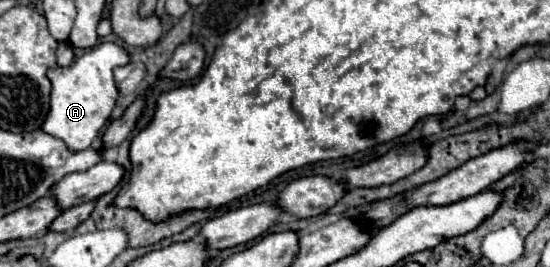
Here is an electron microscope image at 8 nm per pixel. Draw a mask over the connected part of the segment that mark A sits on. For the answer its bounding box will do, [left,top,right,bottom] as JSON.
[42,42,132,152]

